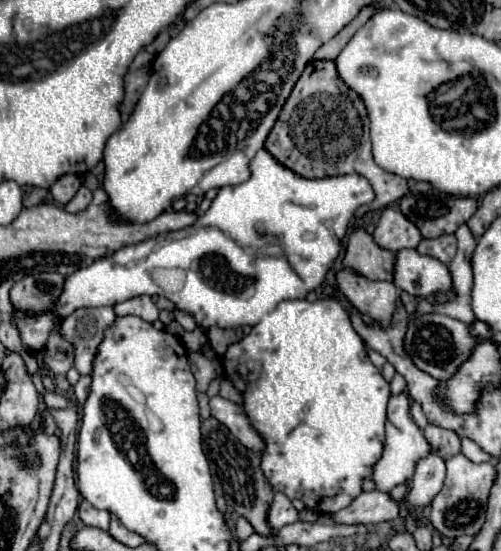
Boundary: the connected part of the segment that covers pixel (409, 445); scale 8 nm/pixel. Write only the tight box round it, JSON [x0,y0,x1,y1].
[372,391,434,493]

